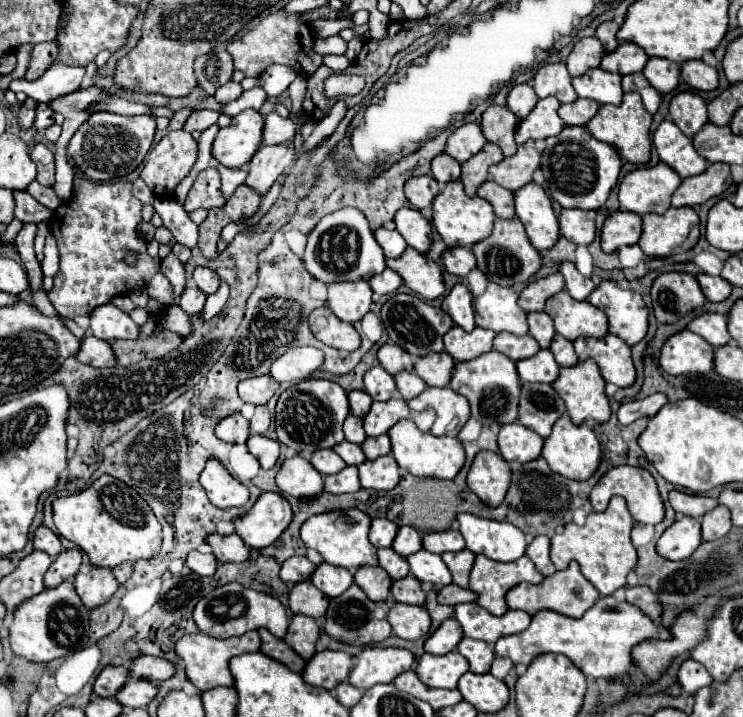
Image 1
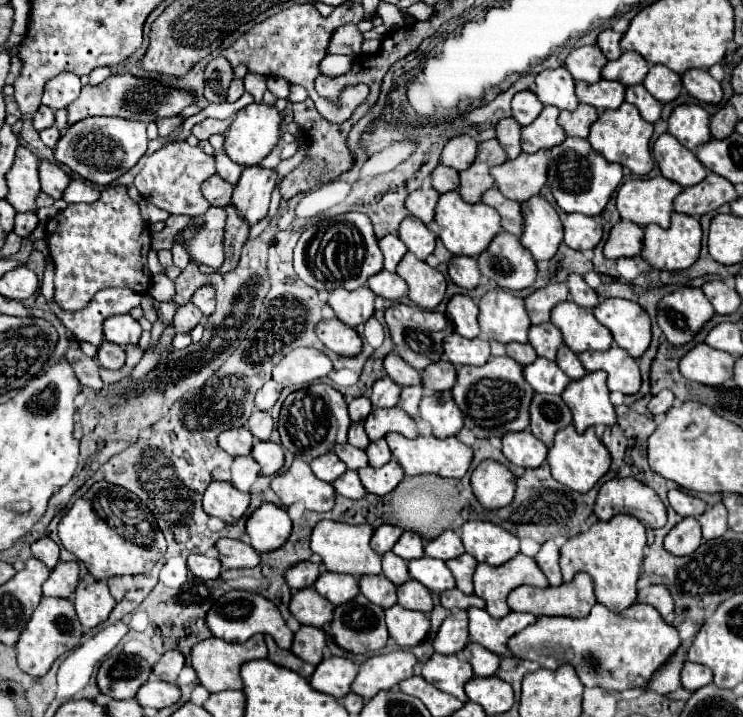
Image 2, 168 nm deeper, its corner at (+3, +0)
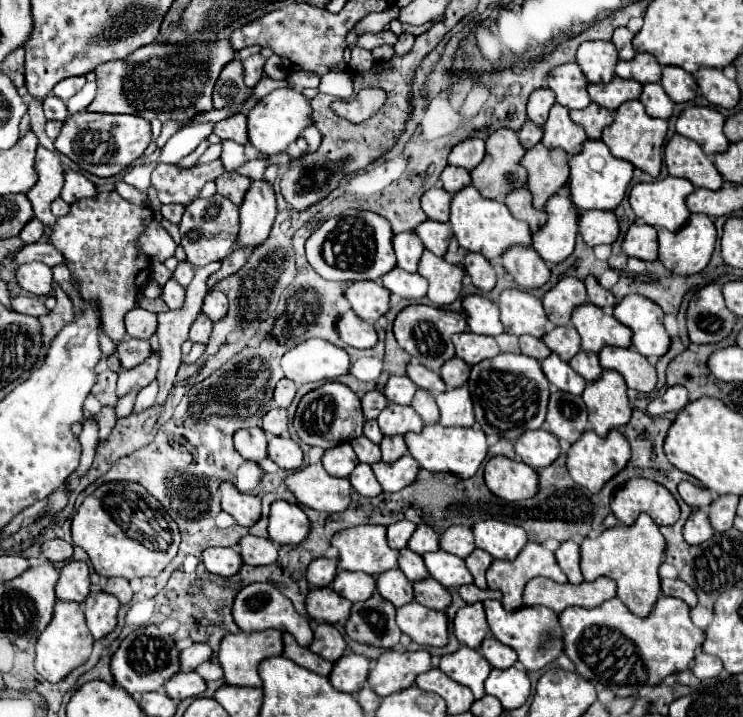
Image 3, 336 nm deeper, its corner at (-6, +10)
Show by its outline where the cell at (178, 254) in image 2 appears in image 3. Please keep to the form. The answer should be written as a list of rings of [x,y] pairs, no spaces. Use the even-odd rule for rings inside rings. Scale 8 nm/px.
[[[186,259],[186,261],[180,261],[178,263],[178,267],[176,267],[176,271],[174,271],[174,277],[178,279],[178,283],[182,285],[182,287],[188,287],[188,283],[192,281],[192,277],[194,277],[194,265]]]

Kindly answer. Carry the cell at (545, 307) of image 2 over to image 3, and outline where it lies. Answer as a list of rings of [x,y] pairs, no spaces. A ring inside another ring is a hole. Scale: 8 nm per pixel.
[[[576,277],[560,279],[546,295],[542,297],[548,319],[554,325],[566,325],[570,321],[572,309],[586,301],[586,287]]]

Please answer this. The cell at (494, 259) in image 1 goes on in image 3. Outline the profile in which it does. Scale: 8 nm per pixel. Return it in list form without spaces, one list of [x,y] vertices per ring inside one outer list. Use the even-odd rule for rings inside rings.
[[[512,245],[512,249],[506,249],[502,265],[506,273],[510,273],[512,279],[524,289],[542,287],[550,277],[546,261],[530,245]]]

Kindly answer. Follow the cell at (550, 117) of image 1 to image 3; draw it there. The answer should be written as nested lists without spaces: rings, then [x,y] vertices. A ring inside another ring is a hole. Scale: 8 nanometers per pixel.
[[[558,103],[552,105],[550,109],[550,117],[548,121],[544,123],[542,127],[544,131],[544,137],[542,137],[542,143],[548,147],[548,149],[554,149],[554,147],[560,147],[568,153],[578,153],[580,151],[580,145],[588,139],[584,129],[580,129],[570,117],[568,117],[568,109],[560,107]]]

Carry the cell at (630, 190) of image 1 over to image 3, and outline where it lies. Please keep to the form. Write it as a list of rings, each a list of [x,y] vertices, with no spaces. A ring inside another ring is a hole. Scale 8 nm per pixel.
[[[672,175],[650,183],[636,183],[630,189],[630,207],[640,221],[678,231],[690,215],[684,199],[692,191],[694,185],[688,179],[676,179]]]

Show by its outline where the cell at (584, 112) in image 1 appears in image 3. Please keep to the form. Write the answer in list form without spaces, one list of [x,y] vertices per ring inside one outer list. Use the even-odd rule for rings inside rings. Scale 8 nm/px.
[[[590,103],[586,109],[570,111],[570,119],[584,127],[590,139],[600,139],[602,129],[612,123],[612,113],[596,103]]]

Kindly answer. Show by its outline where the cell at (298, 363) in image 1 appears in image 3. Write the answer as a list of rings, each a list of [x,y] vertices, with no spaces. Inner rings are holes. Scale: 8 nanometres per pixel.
[[[308,339],[282,357],[282,371],[298,385],[310,381],[334,381],[346,375],[350,367],[348,353],[330,341]]]

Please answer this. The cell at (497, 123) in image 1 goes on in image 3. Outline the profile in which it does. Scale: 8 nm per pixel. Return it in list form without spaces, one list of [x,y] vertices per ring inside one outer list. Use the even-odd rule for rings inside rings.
[[[530,119],[522,125],[522,129],[518,131],[518,139],[520,139],[520,143],[524,145],[524,149],[530,149],[530,147],[534,147],[536,143],[540,143],[540,139],[542,139],[542,127],[538,127],[536,123],[532,123]]]

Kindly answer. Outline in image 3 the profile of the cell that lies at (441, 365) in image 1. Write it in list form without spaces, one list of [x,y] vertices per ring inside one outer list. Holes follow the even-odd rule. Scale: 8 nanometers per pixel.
[[[460,357],[448,359],[440,369],[440,377],[448,389],[462,387],[468,381],[468,375],[470,375],[470,365],[460,361]]]

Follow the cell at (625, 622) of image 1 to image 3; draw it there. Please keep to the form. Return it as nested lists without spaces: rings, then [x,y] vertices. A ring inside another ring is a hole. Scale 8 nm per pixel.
[[[660,595],[648,617],[636,617],[618,597],[594,609],[568,607],[558,615],[564,653],[588,681],[606,685],[618,697],[636,695],[644,685],[658,685],[666,675],[690,667],[696,647],[704,641],[704,631],[690,621],[688,611],[684,601],[666,595]]]

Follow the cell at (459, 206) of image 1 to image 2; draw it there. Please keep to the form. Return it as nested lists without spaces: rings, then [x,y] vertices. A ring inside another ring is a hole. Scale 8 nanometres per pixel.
[[[449,191],[439,197],[437,211],[435,211],[435,223],[441,227],[439,239],[443,241],[443,245],[453,255],[467,255],[467,257],[479,257],[489,247],[489,243],[503,231],[501,217],[495,209],[487,207],[485,203],[469,205],[461,199],[457,191]]]

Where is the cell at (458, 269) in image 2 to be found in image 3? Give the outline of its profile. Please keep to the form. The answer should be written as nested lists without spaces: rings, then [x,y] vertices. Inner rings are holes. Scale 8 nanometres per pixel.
[[[466,253],[464,269],[478,289],[490,291],[496,285],[496,271],[482,253]]]

